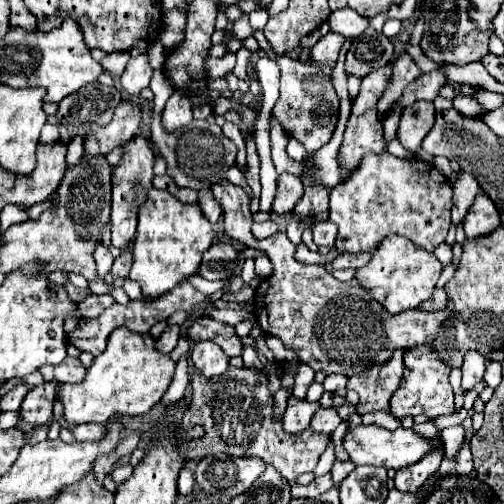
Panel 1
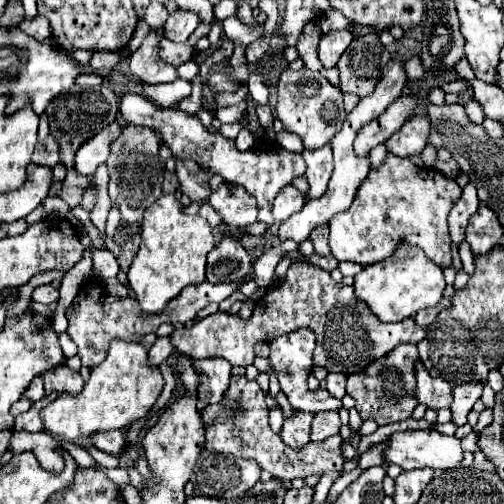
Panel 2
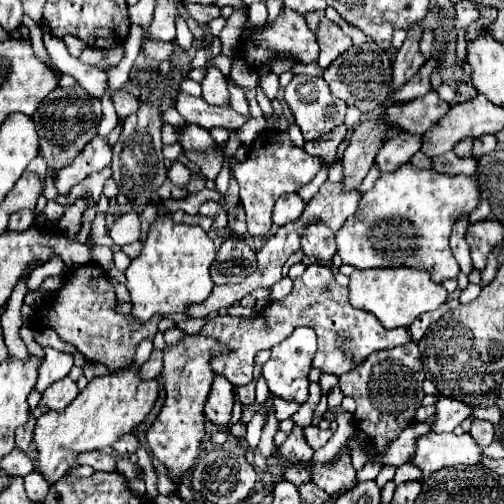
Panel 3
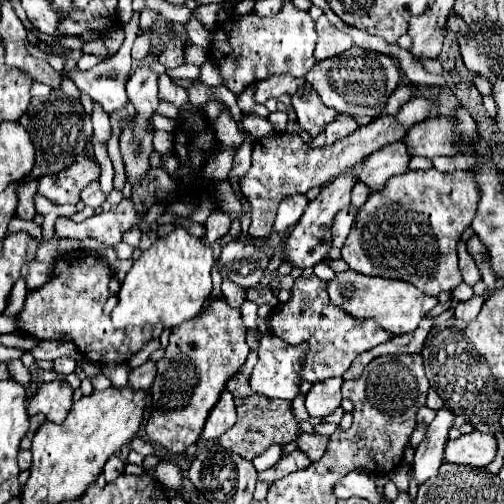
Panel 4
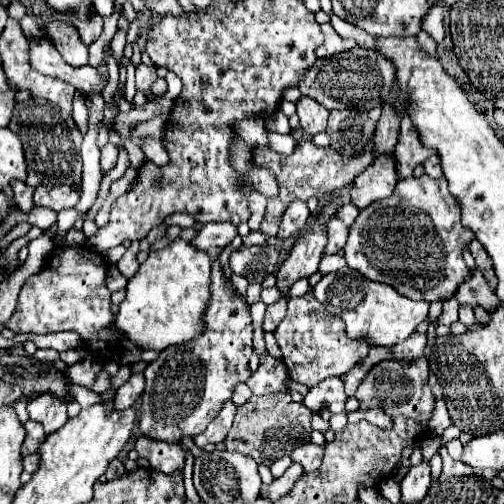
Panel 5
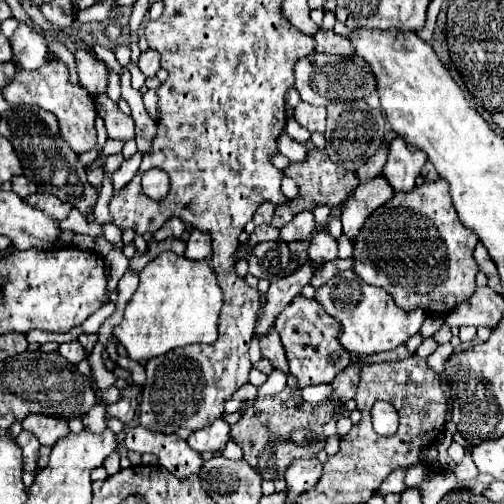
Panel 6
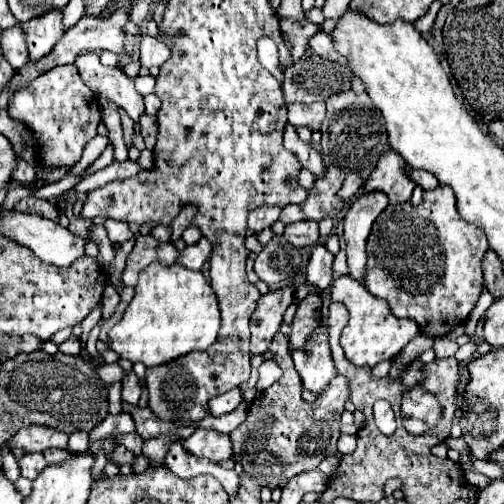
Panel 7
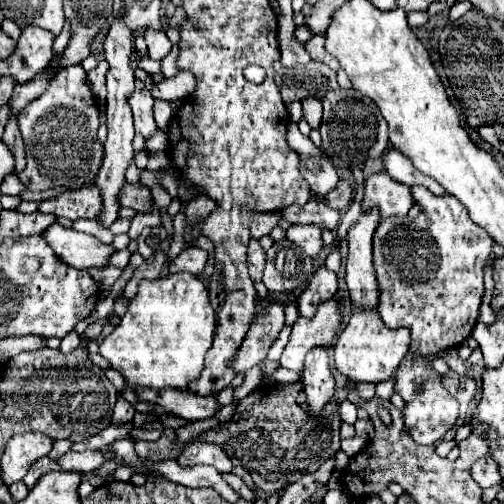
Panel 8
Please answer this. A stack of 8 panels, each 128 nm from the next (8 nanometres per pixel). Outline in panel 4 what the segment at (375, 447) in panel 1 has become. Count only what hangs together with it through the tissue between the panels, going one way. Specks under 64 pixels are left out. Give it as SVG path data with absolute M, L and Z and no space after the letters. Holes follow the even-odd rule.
M472 432L464 434L458 440L450 440L446 444L444 460L454 462L454 464L470 464L476 468L486 468L498 450L498 442L494 434L482 434L482 432Z

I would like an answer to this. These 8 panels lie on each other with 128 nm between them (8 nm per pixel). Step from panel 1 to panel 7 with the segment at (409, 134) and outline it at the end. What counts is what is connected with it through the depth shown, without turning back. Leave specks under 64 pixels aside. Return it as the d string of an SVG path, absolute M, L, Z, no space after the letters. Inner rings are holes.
M382 192L362 194L352 202L350 210L344 216L344 236L346 236L346 254L348 254L348 274L364 282L366 272L366 240L374 220L388 206L388 196Z

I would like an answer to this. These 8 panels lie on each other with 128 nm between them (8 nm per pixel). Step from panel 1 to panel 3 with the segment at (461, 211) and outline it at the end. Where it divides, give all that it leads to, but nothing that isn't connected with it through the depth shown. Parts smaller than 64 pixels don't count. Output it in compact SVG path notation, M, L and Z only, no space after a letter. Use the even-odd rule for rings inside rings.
M468 216L458 218L458 222L454 224L452 234L450 234L450 248L452 248L454 258L456 258L458 264L460 264L460 270L468 276L468 274L472 272L472 260L470 260L468 244L466 244L466 240L464 240L466 228L468 228Z

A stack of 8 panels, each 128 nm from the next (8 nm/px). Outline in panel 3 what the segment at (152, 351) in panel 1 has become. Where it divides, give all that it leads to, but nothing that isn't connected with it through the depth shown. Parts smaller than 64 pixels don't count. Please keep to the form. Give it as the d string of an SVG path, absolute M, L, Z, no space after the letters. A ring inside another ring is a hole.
M126 366L124 370L100 376L88 382L88 386L76 396L76 400L56 412L48 410L36 422L34 446L38 452L34 470L44 476L48 484L56 484L66 478L76 466L76 458L82 452L94 452L112 446L120 436L132 432L150 414L158 398L158 382L138 378L138 368Z

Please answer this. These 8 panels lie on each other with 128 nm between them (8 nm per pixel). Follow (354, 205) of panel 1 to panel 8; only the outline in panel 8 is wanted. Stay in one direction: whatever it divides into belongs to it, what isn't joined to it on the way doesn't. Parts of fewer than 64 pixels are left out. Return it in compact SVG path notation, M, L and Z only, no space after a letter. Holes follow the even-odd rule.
M414 186L412 192L418 192L418 198L426 196L426 200L430 196L430 202L418 200L422 206L426 204L426 212L414 220L408 216L384 218L374 234L374 268L378 272L382 322L388 328L408 328L412 336L409 354L394 378L394 392L406 400L406 422L412 404L418 404L416 388L424 380L442 380L432 368L432 358L444 350L458 348L472 334L484 296L482 268L492 254L492 238L470 220L468 210L454 196L434 196L424 186ZM392 250L404 250L404 254L394 258Z

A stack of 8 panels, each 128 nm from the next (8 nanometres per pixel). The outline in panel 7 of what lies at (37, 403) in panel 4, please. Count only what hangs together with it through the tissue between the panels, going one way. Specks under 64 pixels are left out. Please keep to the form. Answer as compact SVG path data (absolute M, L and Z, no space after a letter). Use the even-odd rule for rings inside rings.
M46 426L20 428L8 442L10 452L18 458L18 452L44 452L46 448L68 448L68 436Z

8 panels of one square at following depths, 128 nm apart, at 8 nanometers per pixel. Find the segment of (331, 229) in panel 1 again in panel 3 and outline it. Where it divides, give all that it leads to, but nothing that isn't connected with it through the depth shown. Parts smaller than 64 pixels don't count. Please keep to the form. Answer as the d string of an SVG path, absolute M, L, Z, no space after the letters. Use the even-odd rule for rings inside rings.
M314 222L314 224L306 226L304 238L302 238L302 252L308 258L332 260L332 256L336 254L334 232L322 222Z

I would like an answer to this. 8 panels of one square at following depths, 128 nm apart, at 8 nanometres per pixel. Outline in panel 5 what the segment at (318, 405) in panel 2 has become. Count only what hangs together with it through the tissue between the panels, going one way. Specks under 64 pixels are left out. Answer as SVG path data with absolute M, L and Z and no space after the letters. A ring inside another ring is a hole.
M268 354L262 356L260 360L262 360L260 368L248 380L250 390L254 394L272 394L272 392L278 392L278 390L286 392L286 382L288 382L286 366L280 360L268 356Z

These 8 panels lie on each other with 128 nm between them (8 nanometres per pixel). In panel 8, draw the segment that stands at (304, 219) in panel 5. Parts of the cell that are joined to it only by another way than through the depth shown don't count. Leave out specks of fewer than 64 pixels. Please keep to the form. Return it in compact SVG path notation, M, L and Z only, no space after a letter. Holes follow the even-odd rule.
M290 226L286 230L286 238L290 242L294 242L296 246L300 246L308 256L316 258L320 254L320 250L324 248L322 244L322 230L316 226Z

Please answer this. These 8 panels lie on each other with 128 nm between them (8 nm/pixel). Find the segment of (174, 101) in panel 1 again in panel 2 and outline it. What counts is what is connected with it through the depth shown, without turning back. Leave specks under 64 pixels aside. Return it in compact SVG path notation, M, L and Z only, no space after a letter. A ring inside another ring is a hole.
M124 94L120 100L120 114L130 124L140 124L140 126L160 130L164 144L170 146L170 150L176 158L190 158L196 164L200 164L200 168L206 170L208 174L212 174L212 176L220 174L226 182L236 184L236 186L244 188L248 194L252 194L258 202L258 222L264 222L266 226L274 224L270 210L272 210L272 202L274 202L276 194L284 186L292 184L294 178L304 176L304 172L306 172L304 158L298 152L288 152L278 144L270 144L270 150L254 148L248 152L240 152L236 148L234 140L224 138L220 132L206 130L200 124L200 120L194 118L192 114L180 112L176 108L158 108L156 104L152 104L150 100L146 100L140 94Z

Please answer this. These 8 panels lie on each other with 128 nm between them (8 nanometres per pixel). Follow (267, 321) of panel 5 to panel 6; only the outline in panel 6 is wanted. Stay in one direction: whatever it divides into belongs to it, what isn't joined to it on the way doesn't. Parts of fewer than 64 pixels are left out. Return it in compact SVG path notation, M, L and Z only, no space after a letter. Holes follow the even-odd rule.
M272 328L264 338L260 338L260 348L262 348L262 356L268 358L274 364L274 368L288 368L286 352L276 328Z

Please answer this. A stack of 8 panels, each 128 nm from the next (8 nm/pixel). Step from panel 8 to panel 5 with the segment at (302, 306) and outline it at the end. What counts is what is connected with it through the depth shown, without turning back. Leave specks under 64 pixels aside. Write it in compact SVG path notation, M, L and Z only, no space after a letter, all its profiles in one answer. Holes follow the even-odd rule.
M332 218L330 220L330 254L336 254L338 250L342 250L346 244L346 238L348 238L348 228L338 218Z

